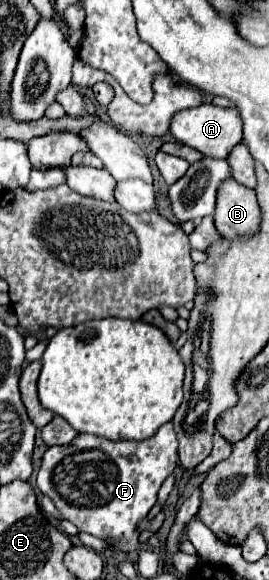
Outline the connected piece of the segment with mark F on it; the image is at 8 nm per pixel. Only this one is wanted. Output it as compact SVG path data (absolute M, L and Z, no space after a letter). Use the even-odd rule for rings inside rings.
M167 422L157 430L155 436L145 440L107 440L93 434L77 434L75 440L69 446L51 446L43 454L43 462L37 474L37 488L41 494L49 496L57 510L73 522L79 532L87 532L99 538L113 538L119 542L119 548L123 552L141 550L139 546L139 532L137 524L143 520L149 510L157 502L157 492L163 484L163 480L173 474L177 466L177 438L173 432L173 424Z

